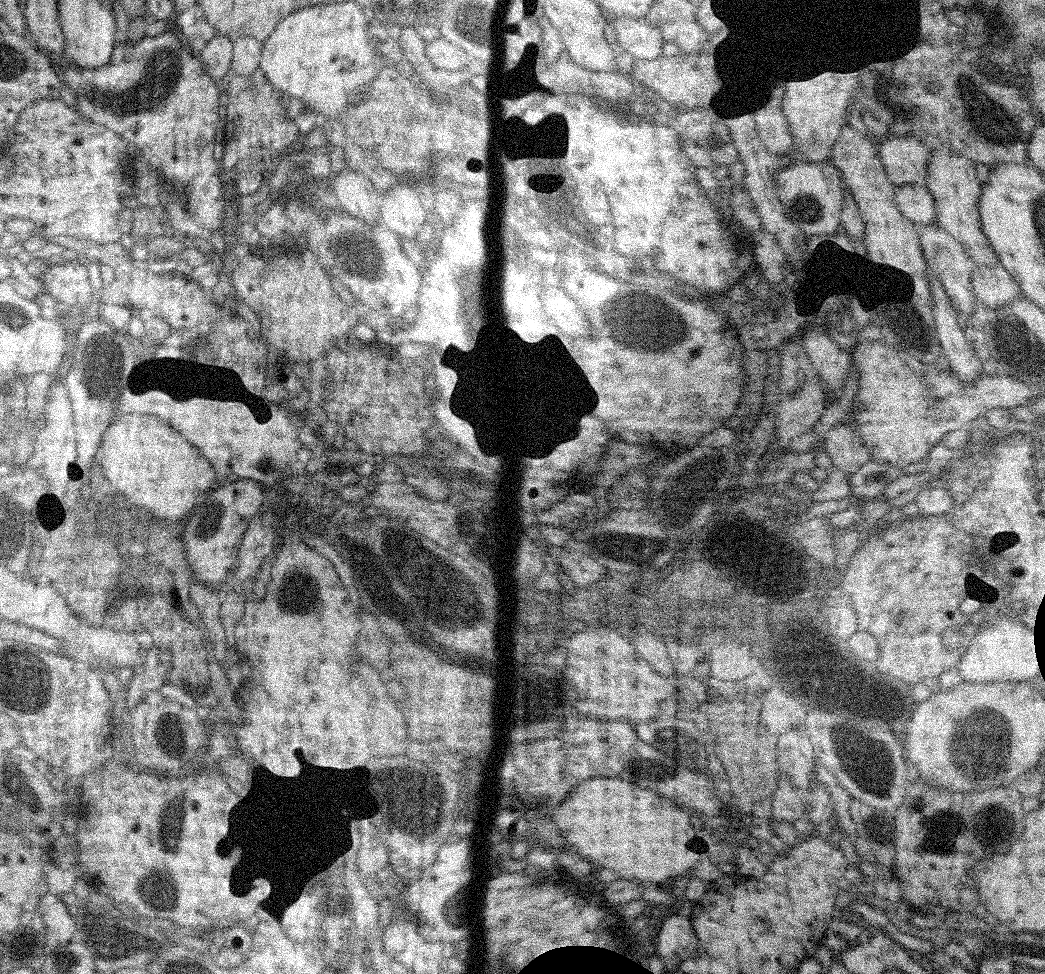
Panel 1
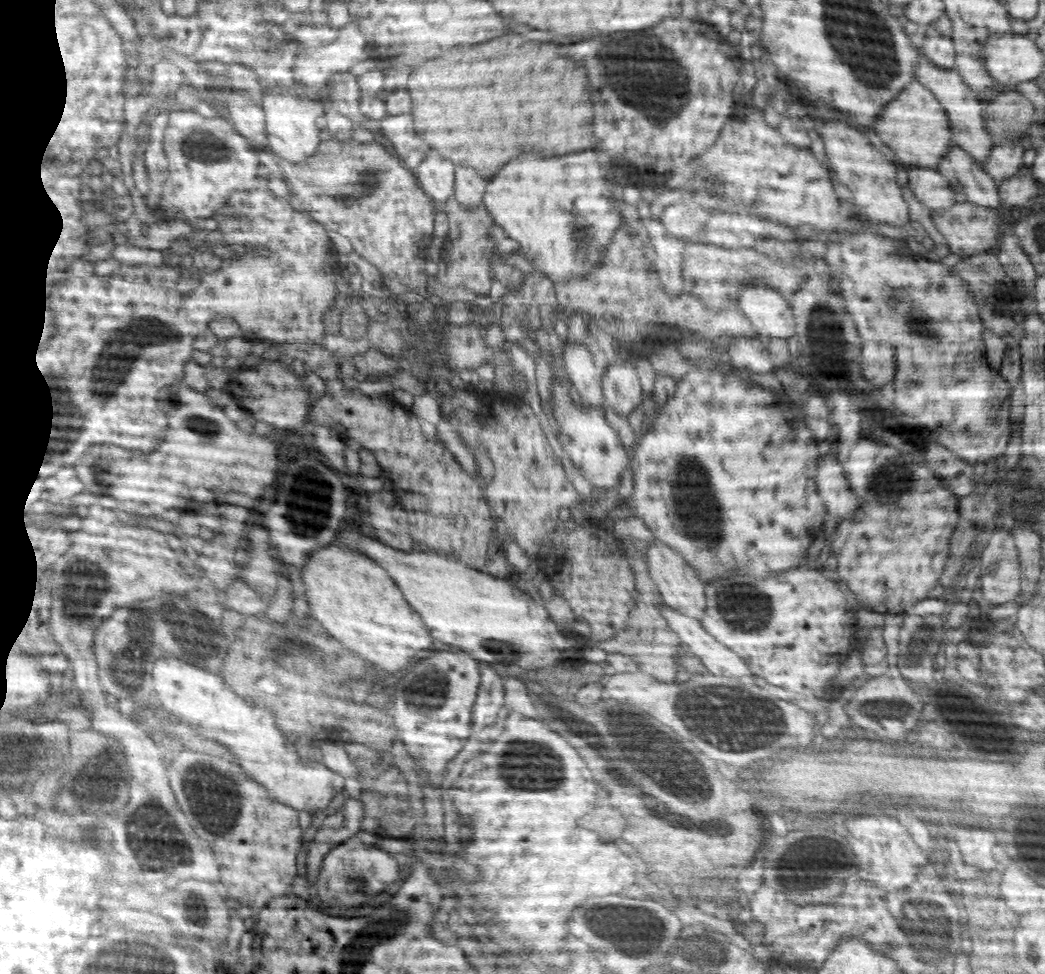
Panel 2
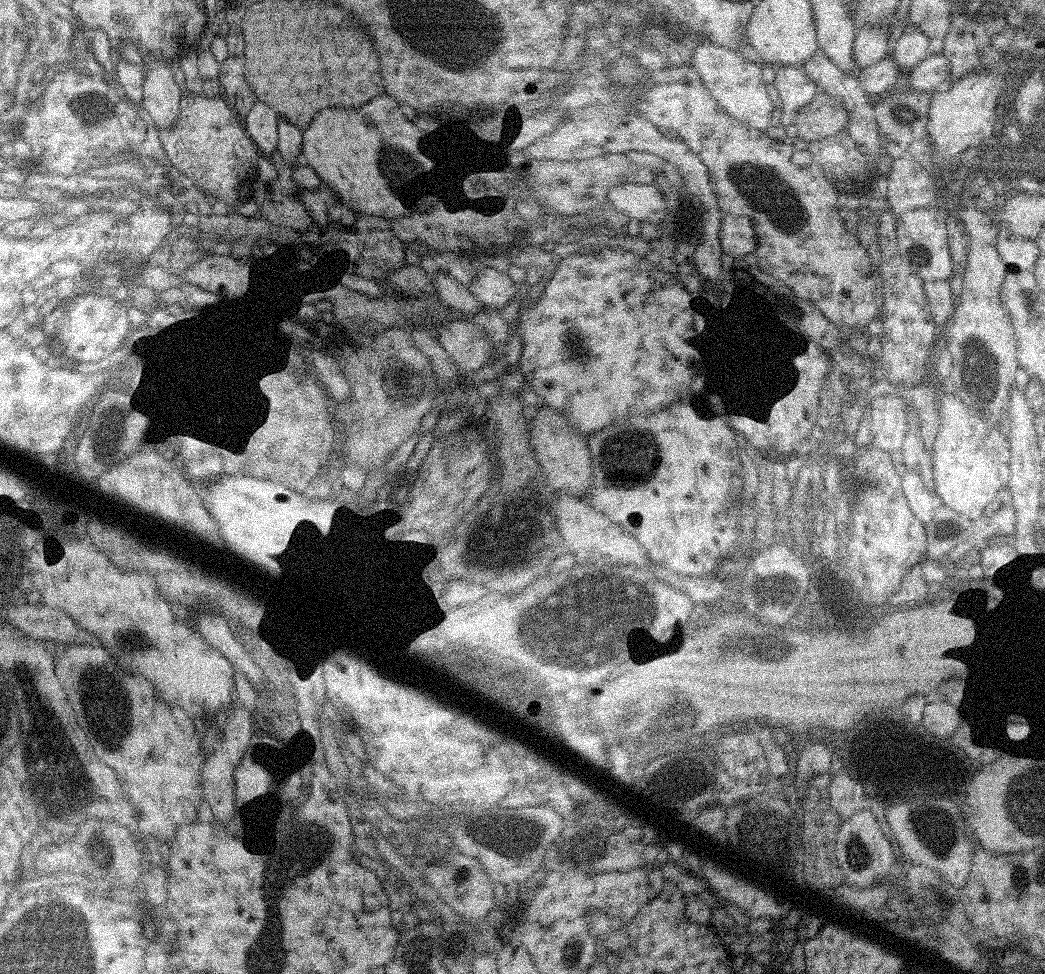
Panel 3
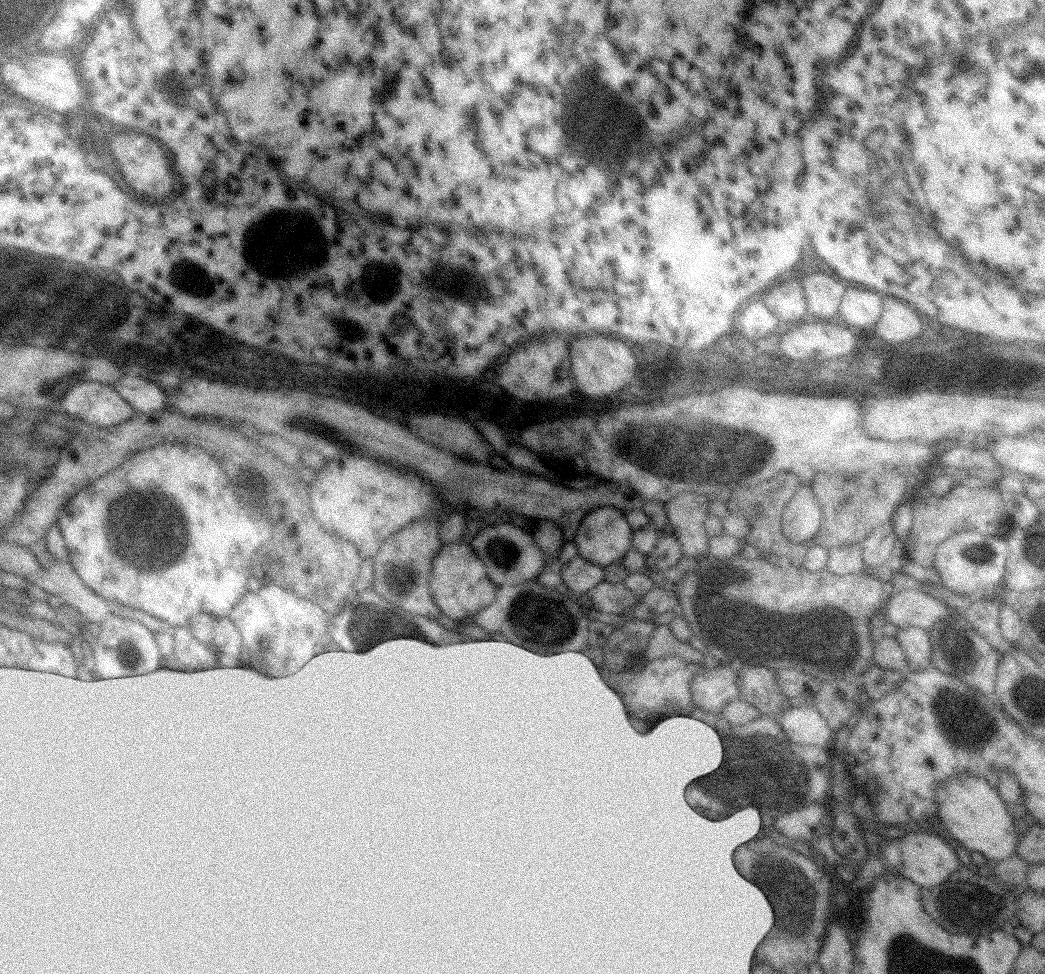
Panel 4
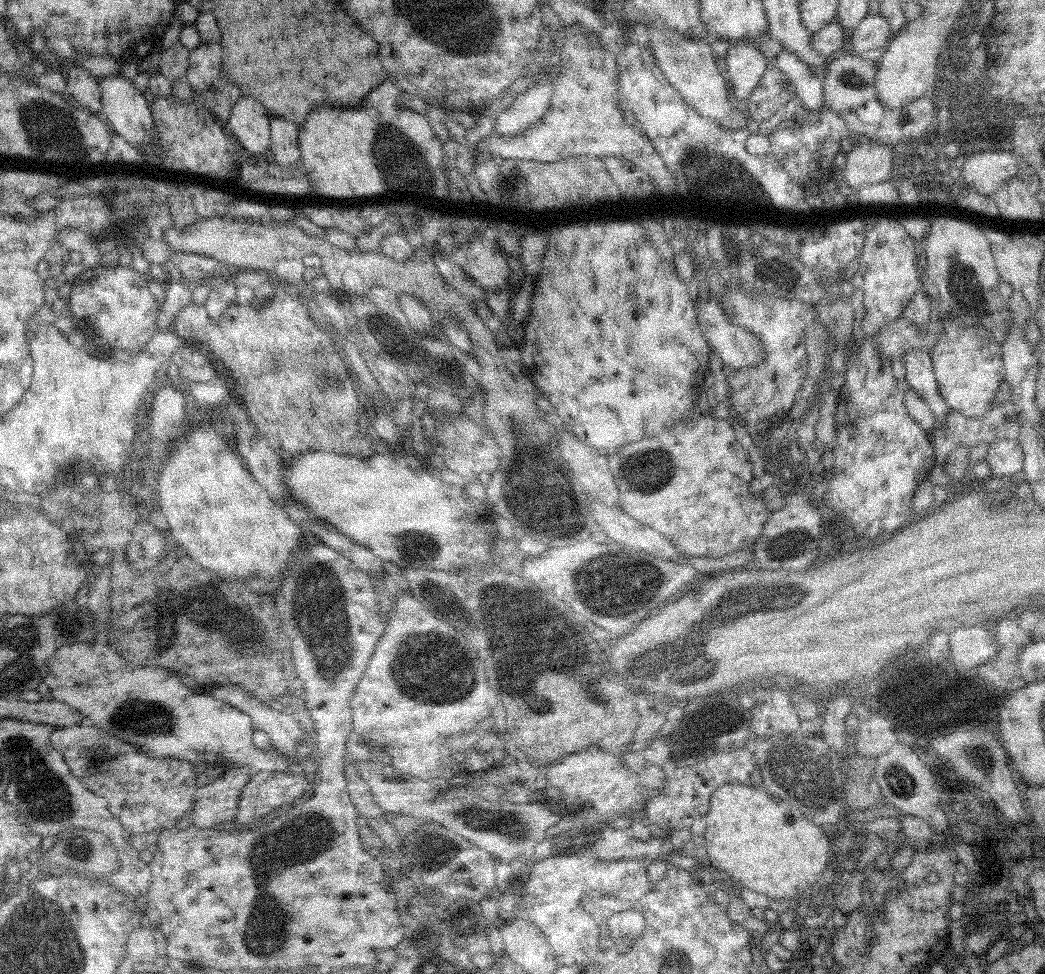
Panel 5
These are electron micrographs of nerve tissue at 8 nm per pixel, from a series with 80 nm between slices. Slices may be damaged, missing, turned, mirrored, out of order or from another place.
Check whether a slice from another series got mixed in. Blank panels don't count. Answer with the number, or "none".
4

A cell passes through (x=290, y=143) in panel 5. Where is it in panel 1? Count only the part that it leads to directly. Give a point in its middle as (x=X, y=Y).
(x=247, y=55)

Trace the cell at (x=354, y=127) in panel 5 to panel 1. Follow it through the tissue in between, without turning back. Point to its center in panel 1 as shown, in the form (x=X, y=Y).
(x=325, y=53)

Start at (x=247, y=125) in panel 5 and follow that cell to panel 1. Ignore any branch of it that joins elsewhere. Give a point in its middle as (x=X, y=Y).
(x=218, y=55)

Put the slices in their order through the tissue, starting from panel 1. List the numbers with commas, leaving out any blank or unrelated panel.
1, 2, 3, 5

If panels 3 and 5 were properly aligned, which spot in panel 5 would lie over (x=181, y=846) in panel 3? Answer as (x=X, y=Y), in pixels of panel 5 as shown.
(x=167, y=847)

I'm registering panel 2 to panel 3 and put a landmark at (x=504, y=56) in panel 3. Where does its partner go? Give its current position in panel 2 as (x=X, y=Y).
(x=696, y=116)

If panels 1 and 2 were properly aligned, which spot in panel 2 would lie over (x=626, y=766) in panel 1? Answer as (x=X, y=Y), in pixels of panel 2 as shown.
(x=878, y=943)

